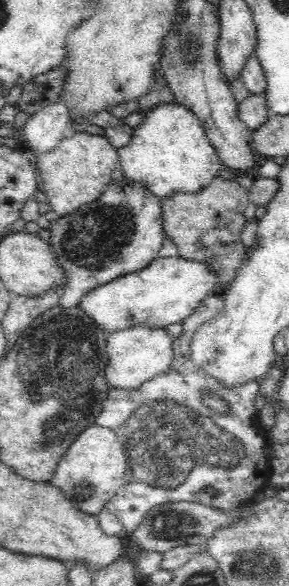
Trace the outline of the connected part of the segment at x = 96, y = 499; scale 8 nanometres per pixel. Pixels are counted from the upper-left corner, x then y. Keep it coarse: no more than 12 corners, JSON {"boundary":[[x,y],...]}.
{"boundary":[[85,428],[50,484],[97,516],[129,469],[116,433]]}

